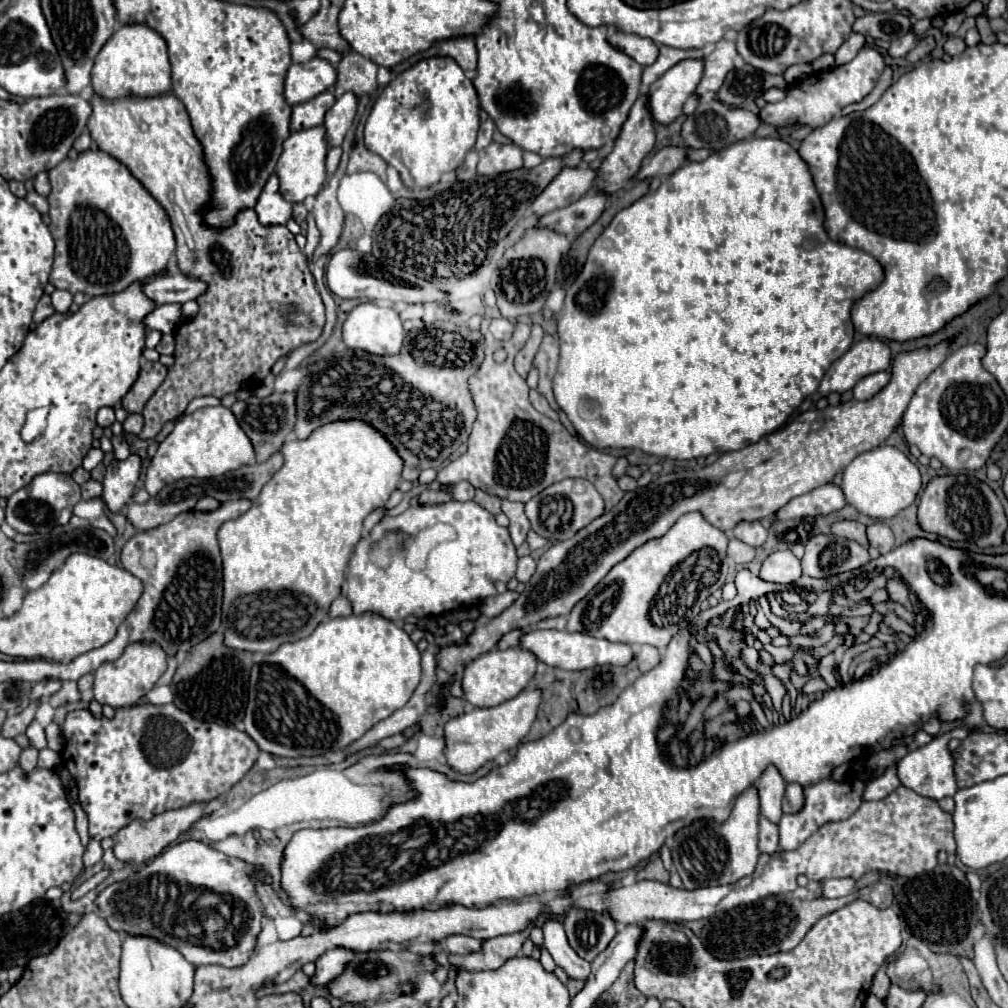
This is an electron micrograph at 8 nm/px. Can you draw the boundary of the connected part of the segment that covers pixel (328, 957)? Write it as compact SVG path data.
M333 948L333 950L325 952L315 962L317 968L315 968L315 974L311 978L311 984L325 988L331 980L339 978L345 972L345 966L351 962L351 958L353 958L353 952L345 950L345 948Z

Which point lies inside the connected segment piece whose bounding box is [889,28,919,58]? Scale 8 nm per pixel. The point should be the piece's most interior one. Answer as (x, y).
(900, 47)

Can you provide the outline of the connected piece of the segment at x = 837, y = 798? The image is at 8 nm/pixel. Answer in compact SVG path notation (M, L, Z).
M831 778L805 788L805 806L797 814L783 814L779 820L779 848L781 850L797 850L815 830L819 830L827 822L845 820L849 818L859 806L861 806L861 794L863 794L865 782L861 780L849 780L847 782L833 782Z

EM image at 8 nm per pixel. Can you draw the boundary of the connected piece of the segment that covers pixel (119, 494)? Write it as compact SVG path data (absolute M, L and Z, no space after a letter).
M129 456L123 462L113 460L107 466L107 474L103 480L103 502L111 512L121 512L121 508L133 498L139 472L141 472L139 456Z

